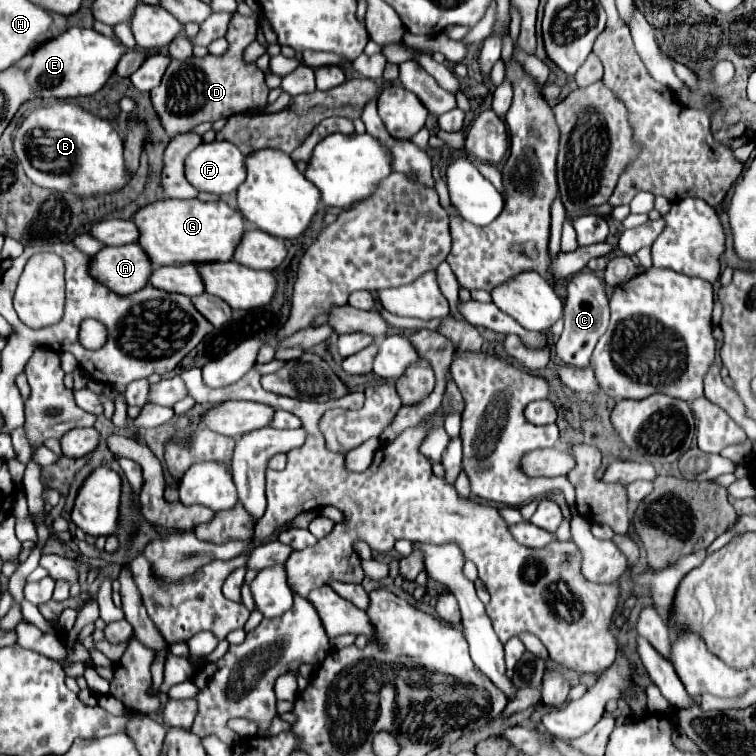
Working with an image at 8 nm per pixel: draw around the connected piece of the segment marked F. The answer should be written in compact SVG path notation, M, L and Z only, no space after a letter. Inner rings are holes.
M228 141L200 143L184 165L188 183L206 193L232 193L246 179L244 155Z

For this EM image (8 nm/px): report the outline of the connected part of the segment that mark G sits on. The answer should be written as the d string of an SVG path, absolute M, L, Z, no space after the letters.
M154 201L150 205L140 207L132 215L132 221L136 223L136 227L140 227L138 245L144 247L144 253L148 255L148 259L152 259L152 267L230 261L244 233L244 217L238 209L232 209L224 201Z

